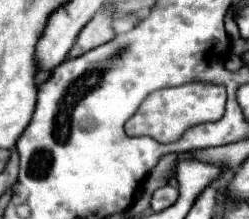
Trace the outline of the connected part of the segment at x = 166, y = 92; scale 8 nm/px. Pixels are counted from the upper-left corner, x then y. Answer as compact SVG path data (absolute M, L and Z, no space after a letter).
M185 83L179 87L153 91L141 103L137 113L127 121L125 133L131 137L149 135L159 143L173 143L183 135L183 131L187 131L187 127L217 121L223 117L223 111L225 111L225 87L209 83Z

